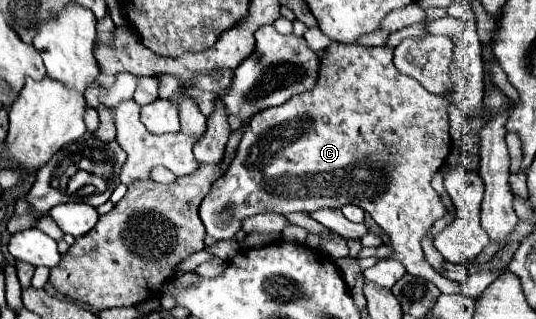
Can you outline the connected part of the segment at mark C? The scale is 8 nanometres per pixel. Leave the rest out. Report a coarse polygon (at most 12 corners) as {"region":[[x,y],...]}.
{"region":[[331,43],[313,91],[257,113],[199,207],[357,205],[393,259],[447,213],[449,99],[391,47]]}

